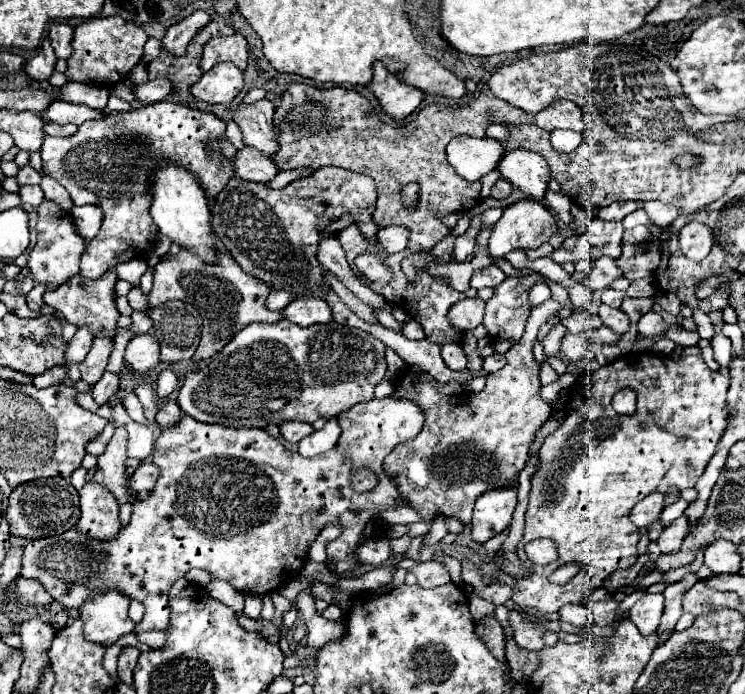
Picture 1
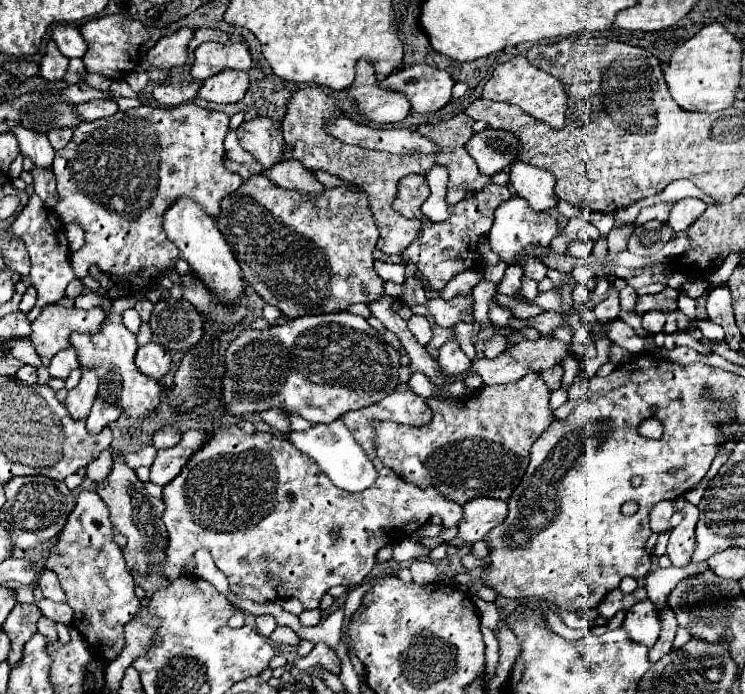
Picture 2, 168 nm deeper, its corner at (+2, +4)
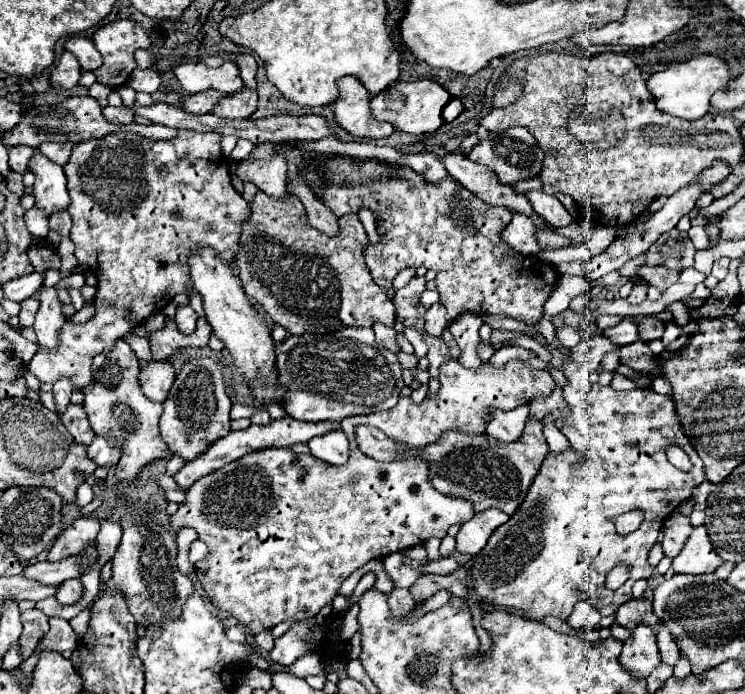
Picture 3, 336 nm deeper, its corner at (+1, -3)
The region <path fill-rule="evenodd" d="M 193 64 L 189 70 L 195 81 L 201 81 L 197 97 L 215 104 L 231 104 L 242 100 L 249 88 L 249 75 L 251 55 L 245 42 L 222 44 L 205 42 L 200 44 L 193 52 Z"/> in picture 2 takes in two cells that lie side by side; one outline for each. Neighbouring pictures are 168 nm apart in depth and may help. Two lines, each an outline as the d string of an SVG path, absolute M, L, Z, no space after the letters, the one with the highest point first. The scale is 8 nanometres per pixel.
M205 42L193 52L193 64L189 70L195 81L207 80L222 70L243 70L249 72L251 55L245 42L222 44Z
M222 70L201 81L197 97L215 104L231 104L242 100L249 88L249 75L243 70Z

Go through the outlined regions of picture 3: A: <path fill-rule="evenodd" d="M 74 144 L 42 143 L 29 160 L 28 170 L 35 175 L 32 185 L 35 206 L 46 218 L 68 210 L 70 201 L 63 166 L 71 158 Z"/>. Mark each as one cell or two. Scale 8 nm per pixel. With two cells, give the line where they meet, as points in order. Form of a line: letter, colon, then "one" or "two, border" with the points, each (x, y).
A: two, border (37, 150), (49, 159), (61, 167)

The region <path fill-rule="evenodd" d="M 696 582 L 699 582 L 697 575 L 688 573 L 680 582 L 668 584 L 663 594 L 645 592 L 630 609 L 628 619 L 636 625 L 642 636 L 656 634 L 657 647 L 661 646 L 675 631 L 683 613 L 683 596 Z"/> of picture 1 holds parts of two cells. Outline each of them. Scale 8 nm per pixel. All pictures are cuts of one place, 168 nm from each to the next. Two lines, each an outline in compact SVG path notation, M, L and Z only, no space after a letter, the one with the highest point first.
M688 573L685 574L680 582L668 584L668 587L663 591L664 608L659 628L656 633L658 637L657 647L664 644L675 631L676 623L678 623L678 620L680 620L683 613L683 596L685 592L688 592L688 589L696 584L696 582L699 582L697 575Z
M645 592L630 609L628 619L636 625L642 636L655 635L658 631L664 608L664 595Z

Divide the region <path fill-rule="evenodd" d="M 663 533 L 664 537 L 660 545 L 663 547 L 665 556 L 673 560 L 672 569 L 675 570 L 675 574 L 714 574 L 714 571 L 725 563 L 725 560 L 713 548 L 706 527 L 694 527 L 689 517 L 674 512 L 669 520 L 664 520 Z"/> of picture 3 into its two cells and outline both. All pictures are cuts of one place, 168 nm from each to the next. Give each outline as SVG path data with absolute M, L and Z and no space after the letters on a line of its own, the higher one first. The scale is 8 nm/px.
M674 512L669 520L664 520L664 537L660 545L663 547L666 557L677 558L691 537L693 528L689 517L684 517L677 512Z
M705 526L694 527L691 537L677 558L672 559L675 574L714 574L725 560L716 553Z

